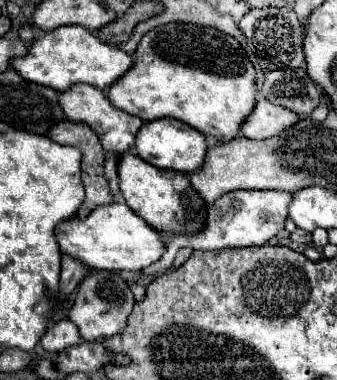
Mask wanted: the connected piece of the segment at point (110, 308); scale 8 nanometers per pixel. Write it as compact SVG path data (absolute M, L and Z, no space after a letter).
M90 270L82 282L78 284L76 300L72 308L68 310L68 318L78 326L80 336L84 340L100 340L110 338L118 334L126 326L126 318L132 312L134 296L128 288L128 282L118 272L106 272L106 270Z

